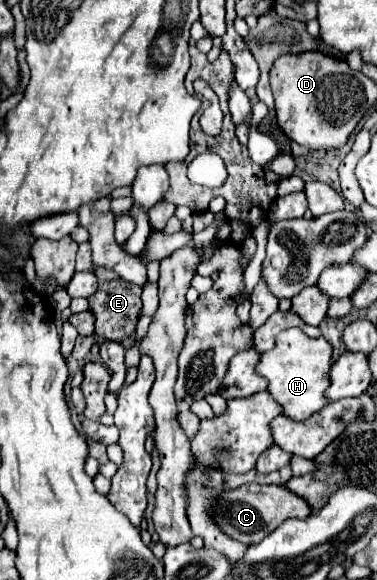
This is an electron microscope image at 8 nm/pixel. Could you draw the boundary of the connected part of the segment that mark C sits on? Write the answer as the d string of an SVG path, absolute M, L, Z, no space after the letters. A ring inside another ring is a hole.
M247 483L237 489L227 489L221 499L217 499L213 511L213 521L225 531L225 535L231 535L231 539L241 541L245 545L261 543L271 531L275 531L285 519L297 517L305 519L311 515L311 509L307 503L293 495L285 485L259 485L259 483Z

